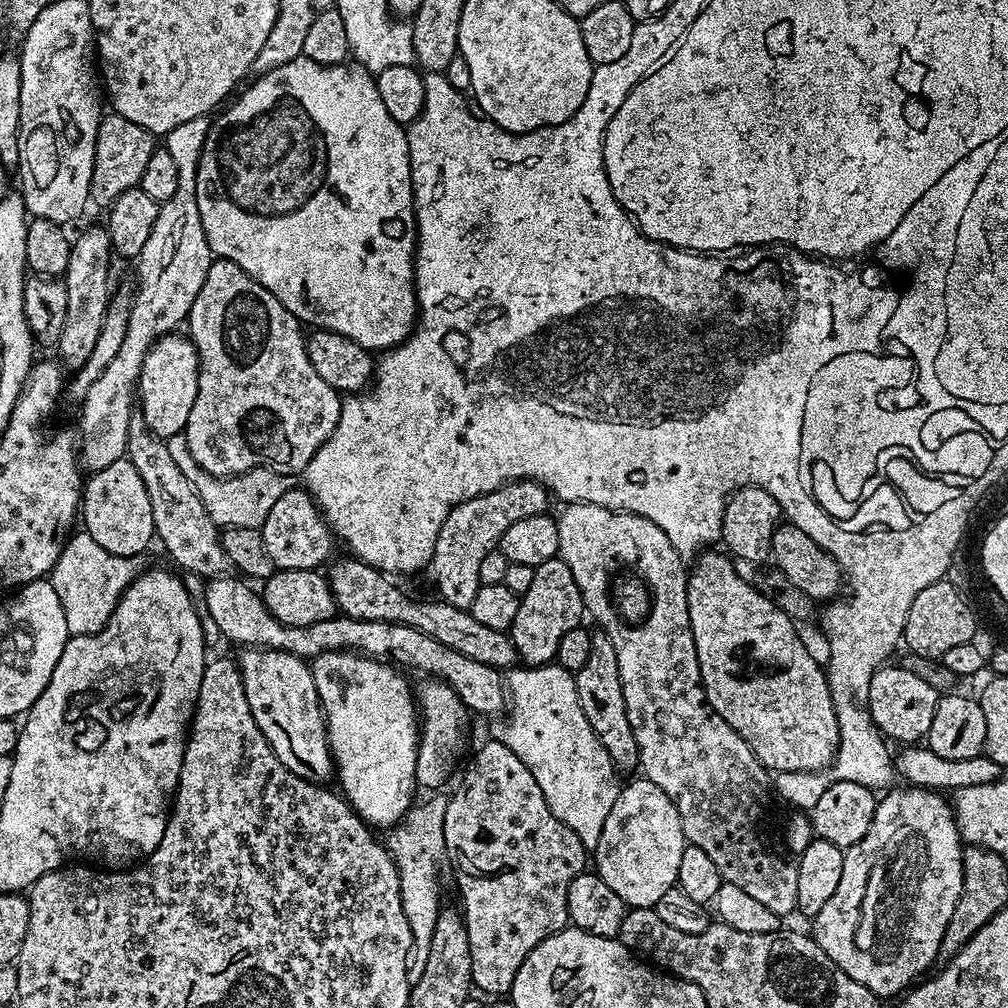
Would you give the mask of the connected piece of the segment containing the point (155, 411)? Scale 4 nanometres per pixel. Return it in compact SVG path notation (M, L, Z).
M165 334L152 343L140 367L138 404L153 436L167 438L183 433L190 418L190 406L198 398L199 373L200 355L187 335Z

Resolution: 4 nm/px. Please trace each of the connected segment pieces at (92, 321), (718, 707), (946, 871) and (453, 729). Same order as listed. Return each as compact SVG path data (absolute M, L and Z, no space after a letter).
M107 227L88 228L80 237L72 240L72 253L68 268L63 274L66 286L66 326L62 326L62 334L54 345L60 351L58 360L65 369L79 370L86 366L86 360L98 343L98 333L102 331L102 322L106 322L108 309L108 263L114 260L111 238Z
M705 551L703 555L695 561L695 563L697 562L696 569L694 569L693 572L691 569L690 575L688 576L690 630L694 634L694 646L698 654L700 685L704 688L704 699L707 700L709 706L746 741L750 746L750 750L754 750L758 762L762 762L762 766L767 768L769 773L819 772L829 767L836 756L836 747L840 744L840 735L838 734L838 718L834 710L832 691L828 685L828 677L825 669L822 667L821 661L819 664L819 662L808 653L808 648L804 645L803 638L796 633L796 628L798 628L797 621L791 620L786 613L778 610L775 602L770 598L766 598L757 588L749 583L749 581L747 584L747 582L736 573L735 566L737 567L737 565L733 563L723 551L720 551L721 553L707 552L708 551Z
M896 786L885 791L876 801L874 822L870 822L870 830L866 830L866 838L862 838L854 846L844 849L842 878L838 878L838 890L834 890L830 902L826 902L826 906L822 906L822 910L818 910L818 914L811 921L810 935L812 939L818 946L822 946L824 953L842 971L850 974L850 978L854 978L854 982L862 982L862 986L866 986L866 990L870 990L876 996L887 998L887 996L895 997L897 994L903 993L909 985L919 981L929 971L927 968L940 956L946 926L950 926L950 918L954 914L954 910L958 906L958 898L962 894L964 850L965 845L961 841L960 831L956 825L956 813L953 812L951 803L941 793L934 792L930 788L915 786Z
M426 678L416 688L418 716L421 721L419 752L416 755L415 776L417 785L434 792L444 788L444 784L451 778L458 760L463 756L469 742L472 728L470 719L472 714L466 705L458 698L458 694L448 684L438 678Z

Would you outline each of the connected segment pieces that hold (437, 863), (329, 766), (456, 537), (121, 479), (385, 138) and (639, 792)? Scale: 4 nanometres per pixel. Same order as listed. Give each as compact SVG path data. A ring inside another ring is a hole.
M444 792L433 793L427 802L412 805L403 820L385 829L384 845L391 853L399 872L402 908L410 925L412 946L406 962L407 980L410 984L418 980L422 964L426 964L434 924L442 907L439 878L447 859L445 812L448 797L449 795Z
M245 647L241 656L238 656L242 686L246 690L246 702L250 702L250 714L254 714L254 722L258 722L258 730L270 742L278 762L286 766L298 778L313 782L328 782L333 779L334 761L332 751L328 745L328 728L324 724L324 711L320 709L318 690L314 686L314 678L309 661L303 656L295 656L282 650L273 648Z
M514 480L503 484L498 490L484 492L478 498L470 498L454 506L454 510L446 514L442 530L438 530L430 561L432 580L440 591L437 592L439 599L450 602L450 606L471 609L481 585L482 558L486 558L486 554L499 545L500 539L514 522L545 515L549 511L548 500L548 489L537 480Z
M127 458L110 462L110 466L87 477L82 488L82 528L102 546L102 550L110 550L115 556L136 558L148 543L153 542L156 530L150 497L141 475Z
M302 55L268 72L259 73L255 79L244 93L241 91L219 113L221 116L217 120L213 119L209 123L208 137L198 162L198 214L202 214L202 230L213 257L242 266L242 270L266 286L266 290L270 290L270 294L274 294L274 298L278 298L278 302L282 302L282 306L286 306L286 310L290 310L290 314L294 314L301 325L337 332L369 350L395 348L412 335L418 319L414 283L416 208L412 205L412 175L405 125L390 118L378 94L375 75L367 67L355 62L322 66Z
M647 777L638 778L621 787L606 816L598 846L594 849L594 870L627 907L651 908L668 889L675 887L687 840L677 807L666 792Z

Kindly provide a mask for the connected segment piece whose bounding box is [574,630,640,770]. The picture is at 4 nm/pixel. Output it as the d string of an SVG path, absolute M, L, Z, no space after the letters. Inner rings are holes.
M599 630L592 632L590 658L586 658L586 666L574 673L578 702L582 702L582 714L586 714L586 722L600 736L606 754L610 754L617 769L636 768L640 762L638 738L634 738L634 730L630 726L630 718L626 714L626 698L622 694L622 682L618 670L618 654L614 654L614 646L606 633Z

